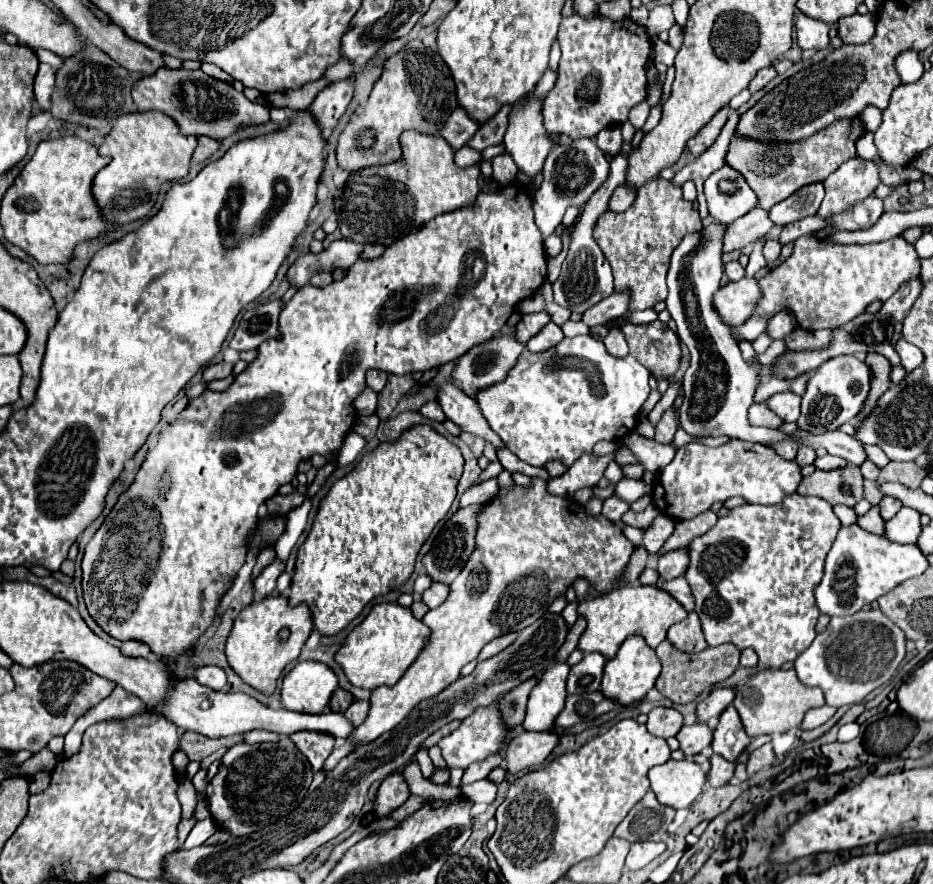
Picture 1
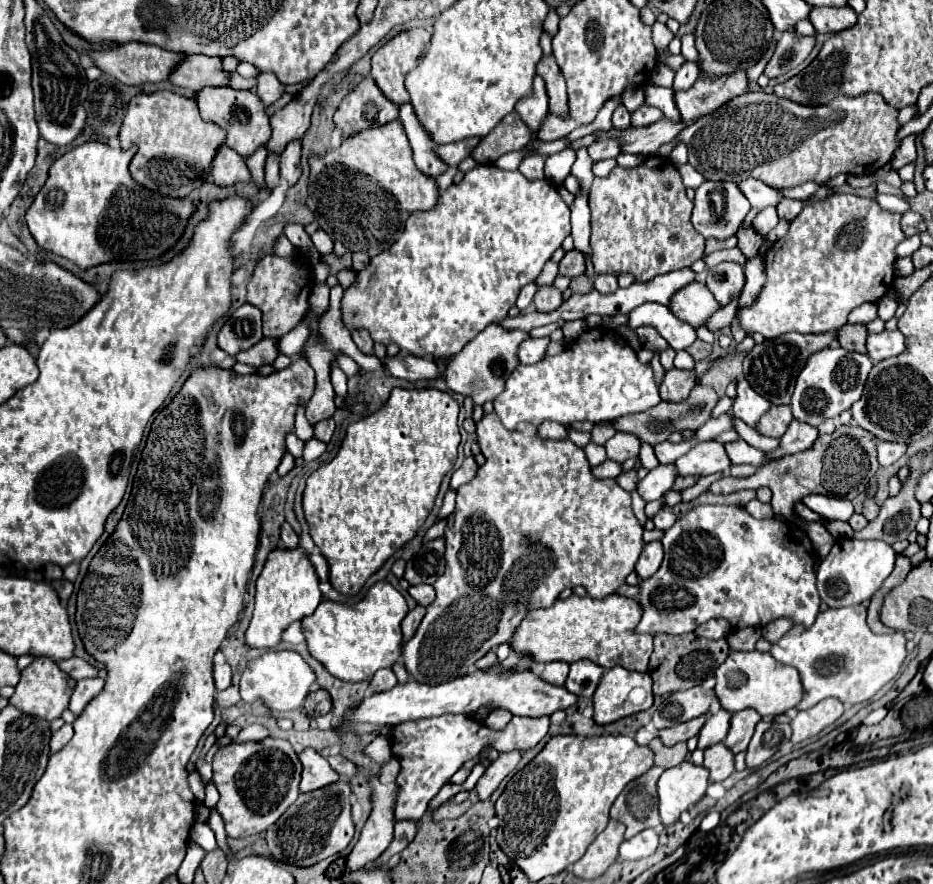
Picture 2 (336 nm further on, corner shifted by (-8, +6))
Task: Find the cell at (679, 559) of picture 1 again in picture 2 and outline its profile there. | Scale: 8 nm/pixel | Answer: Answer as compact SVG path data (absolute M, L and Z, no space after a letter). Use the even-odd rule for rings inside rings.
M651 541L643 547L637 563L635 563L635 573L639 579L649 579L661 565L663 561L663 547L659 541Z

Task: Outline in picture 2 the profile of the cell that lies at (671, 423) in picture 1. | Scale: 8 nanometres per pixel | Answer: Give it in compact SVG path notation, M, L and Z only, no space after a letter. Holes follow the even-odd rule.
M667 369L665 377L659 385L659 395L663 401L681 401L695 387L695 371L683 369Z

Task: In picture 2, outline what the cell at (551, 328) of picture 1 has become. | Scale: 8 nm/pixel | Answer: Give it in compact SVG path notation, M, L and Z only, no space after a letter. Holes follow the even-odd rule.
M543 337L543 339L525 339L519 345L519 363L521 365L537 363L539 359L543 359L547 345L549 345L549 337Z

